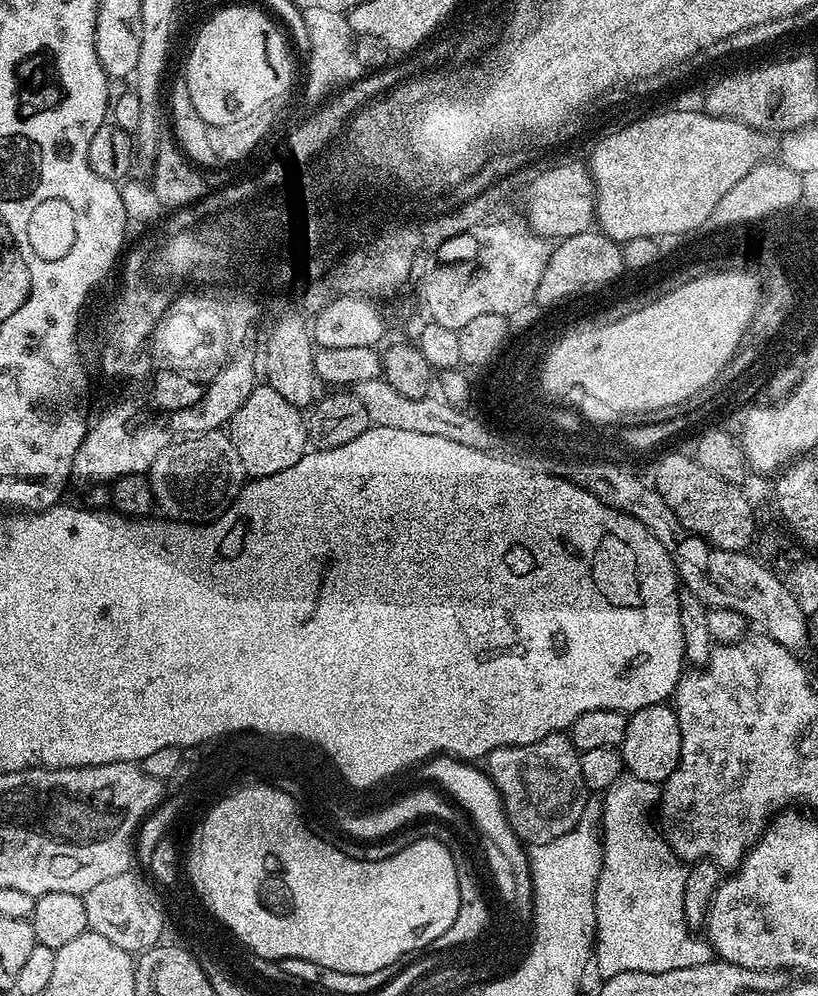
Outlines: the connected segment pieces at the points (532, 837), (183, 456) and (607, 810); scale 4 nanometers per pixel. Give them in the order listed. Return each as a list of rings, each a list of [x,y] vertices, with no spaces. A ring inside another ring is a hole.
[[[567,735],[547,736],[538,742],[530,742],[513,748],[502,746],[487,756],[486,771],[502,798],[506,818],[514,834],[525,845],[554,842],[554,838],[562,838],[562,834],[570,834],[570,830],[574,830],[580,819],[586,815],[584,803],[590,799],[590,793],[582,782],[580,753],[576,751],[576,747]]]
[[[223,431],[194,442],[178,442],[162,450],[146,473],[155,507],[169,520],[210,524],[236,501],[246,473],[232,439]]]
[[[627,774],[620,776],[614,782],[614,786],[610,786],[602,793],[604,800],[604,812],[600,816],[600,828],[602,829],[602,866],[600,867],[600,877],[598,878],[598,886],[596,887],[596,943],[594,945],[594,968],[601,972],[601,977],[617,976],[618,974],[626,974],[627,972],[645,972],[646,974],[662,974],[670,970],[686,970],[690,966],[702,966],[713,959],[714,953],[703,939],[695,940],[693,933],[688,927],[688,923],[684,918],[684,883],[686,882],[686,874],[688,868],[685,861],[679,860],[672,853],[671,843],[667,839],[660,837],[660,832],[656,829],[656,824],[652,821],[652,812],[657,811],[660,794],[662,788],[659,784],[651,784],[637,776],[629,776]]]

